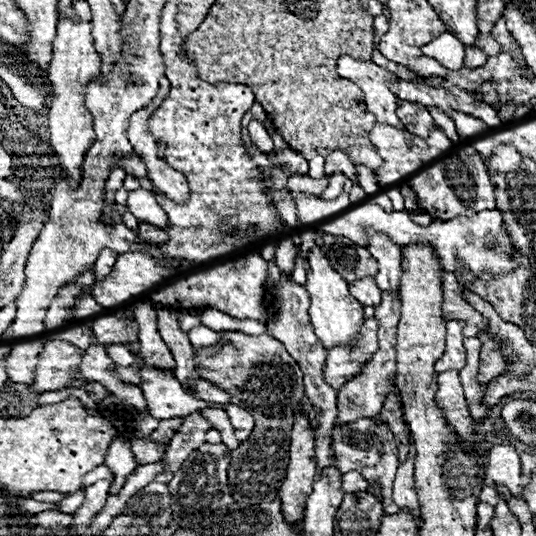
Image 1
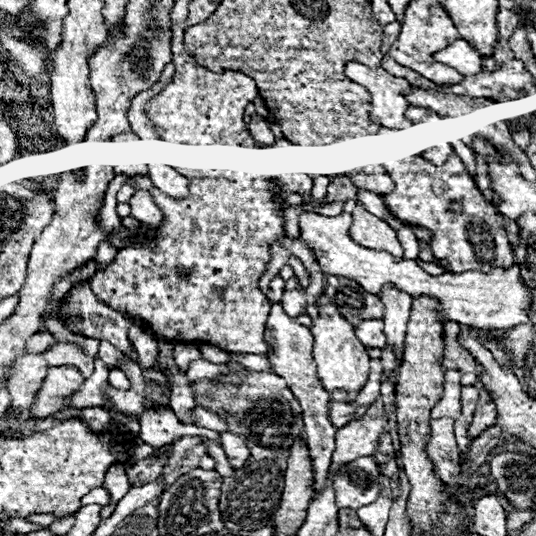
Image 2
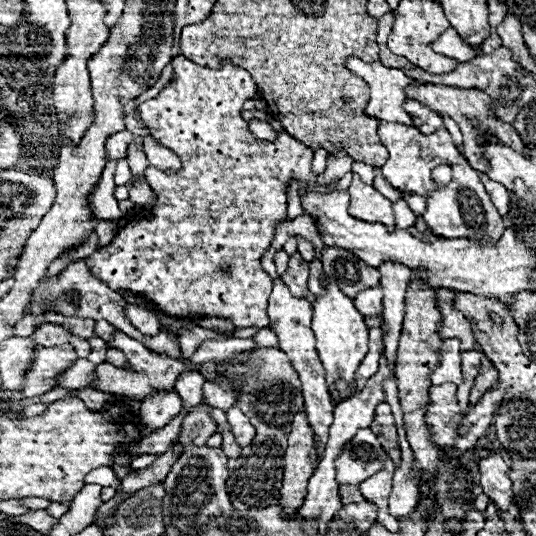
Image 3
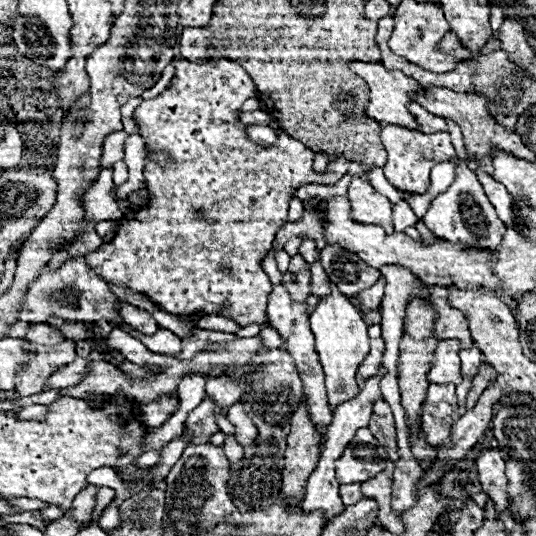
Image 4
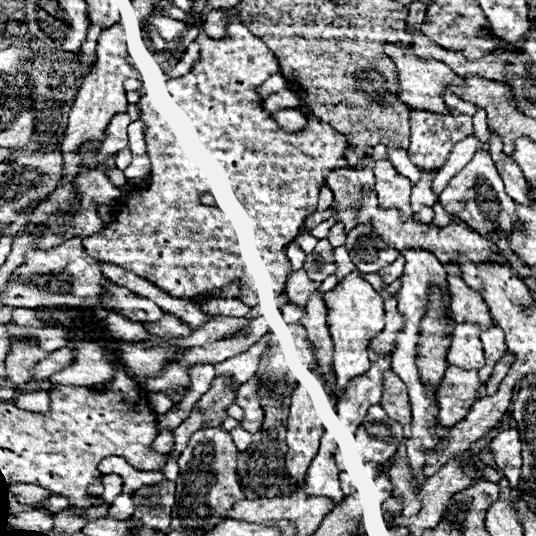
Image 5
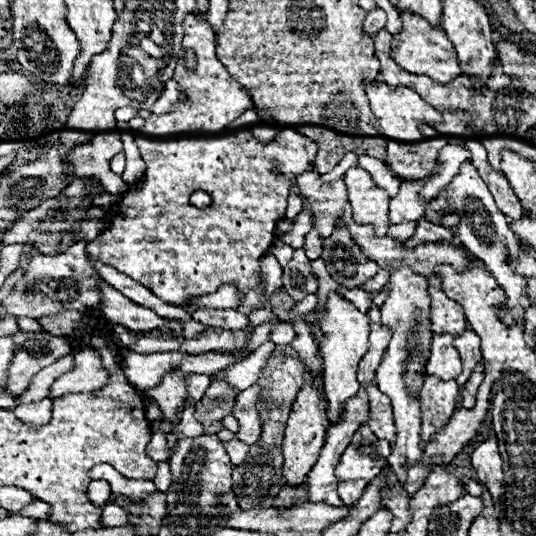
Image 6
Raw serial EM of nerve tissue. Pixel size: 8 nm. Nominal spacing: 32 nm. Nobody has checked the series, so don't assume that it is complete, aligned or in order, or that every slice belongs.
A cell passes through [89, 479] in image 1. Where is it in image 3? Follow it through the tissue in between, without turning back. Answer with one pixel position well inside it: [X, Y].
[104, 476]

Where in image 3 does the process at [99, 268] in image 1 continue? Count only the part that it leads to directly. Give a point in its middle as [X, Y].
[106, 230]

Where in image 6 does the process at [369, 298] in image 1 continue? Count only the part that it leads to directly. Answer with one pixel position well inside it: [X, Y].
[374, 285]

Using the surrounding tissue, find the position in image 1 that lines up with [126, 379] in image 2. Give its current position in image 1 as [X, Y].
[125, 351]

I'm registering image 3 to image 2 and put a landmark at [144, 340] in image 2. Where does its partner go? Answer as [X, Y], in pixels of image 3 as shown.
[146, 319]

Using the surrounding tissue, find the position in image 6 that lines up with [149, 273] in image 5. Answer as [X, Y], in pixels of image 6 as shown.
[146, 279]

